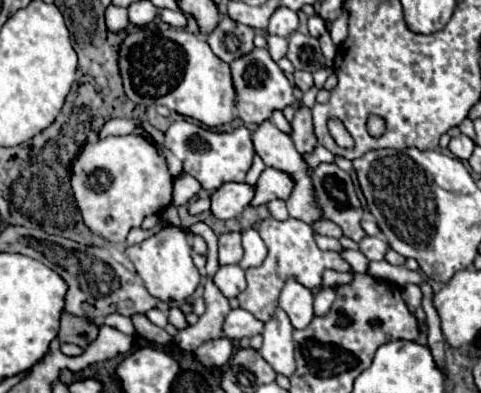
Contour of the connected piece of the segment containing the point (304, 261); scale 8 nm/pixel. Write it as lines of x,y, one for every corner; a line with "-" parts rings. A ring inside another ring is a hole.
273,217
261,221
259,235
265,241
269,255
263,261
261,267
247,269
247,289
237,297
239,307
253,313
261,321
269,321
275,315
279,293
289,277
293,277
297,283
307,287
309,291
321,287
321,277
325,269
333,271
351,271
351,265
335,251
321,251
313,239
313,229
307,223
301,223
299,219
285,219
277,221

